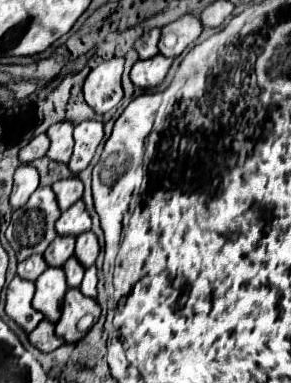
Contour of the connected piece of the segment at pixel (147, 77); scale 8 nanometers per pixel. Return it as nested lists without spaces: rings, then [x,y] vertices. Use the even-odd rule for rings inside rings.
[[[155,55],[151,59],[145,61],[137,61],[131,69],[131,81],[141,87],[141,89],[149,89],[149,87],[157,87],[163,83],[169,67],[171,67],[173,59],[165,57],[165,55]]]

